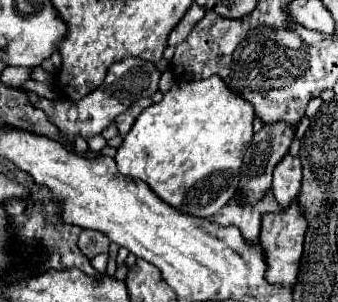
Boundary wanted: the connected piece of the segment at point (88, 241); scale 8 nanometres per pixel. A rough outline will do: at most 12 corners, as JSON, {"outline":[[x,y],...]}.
{"outline":[[84,229],[78,239],[80,251],[92,259],[108,253],[108,237]]}

